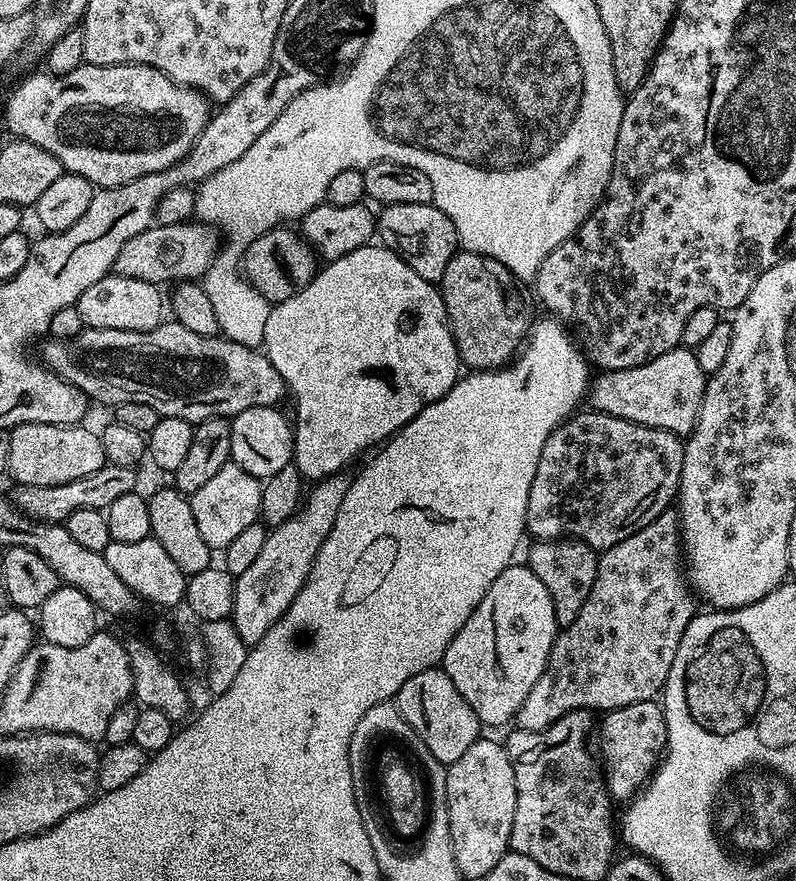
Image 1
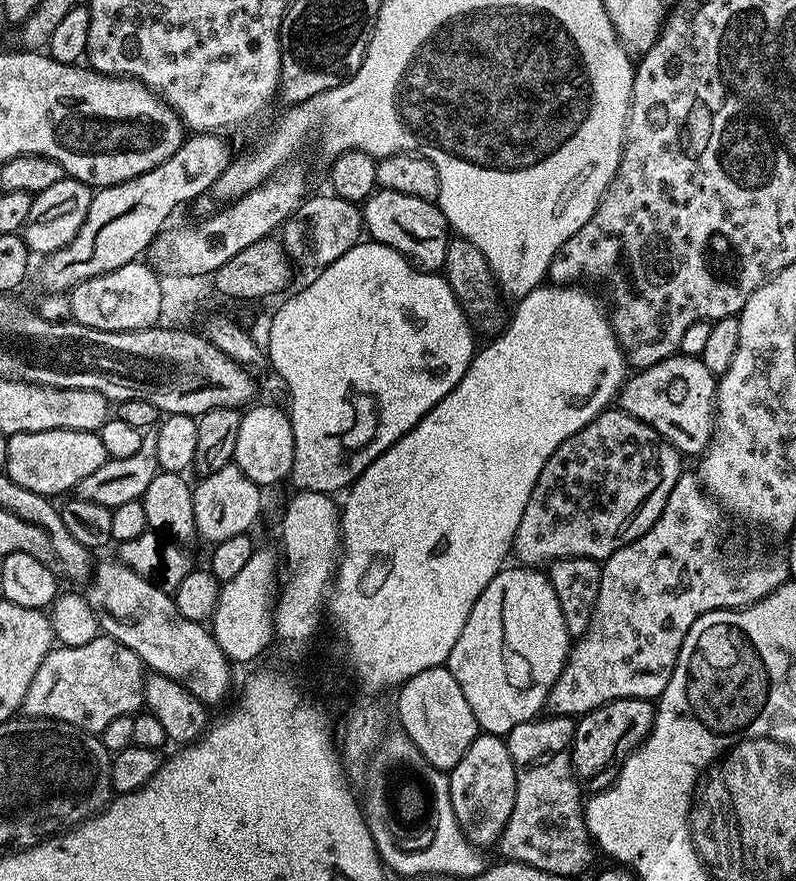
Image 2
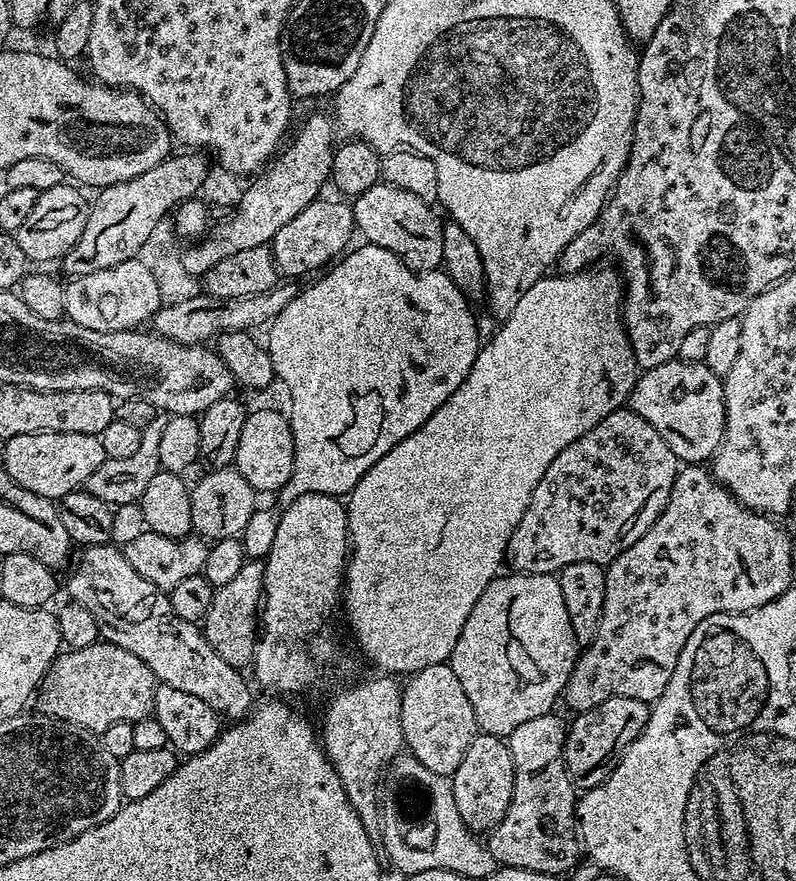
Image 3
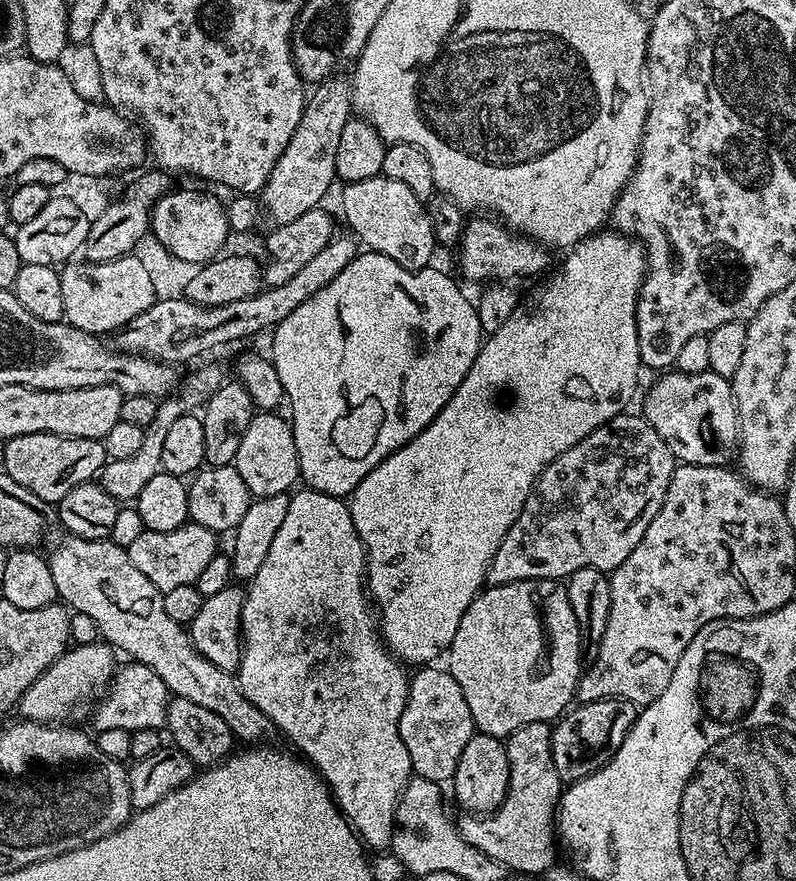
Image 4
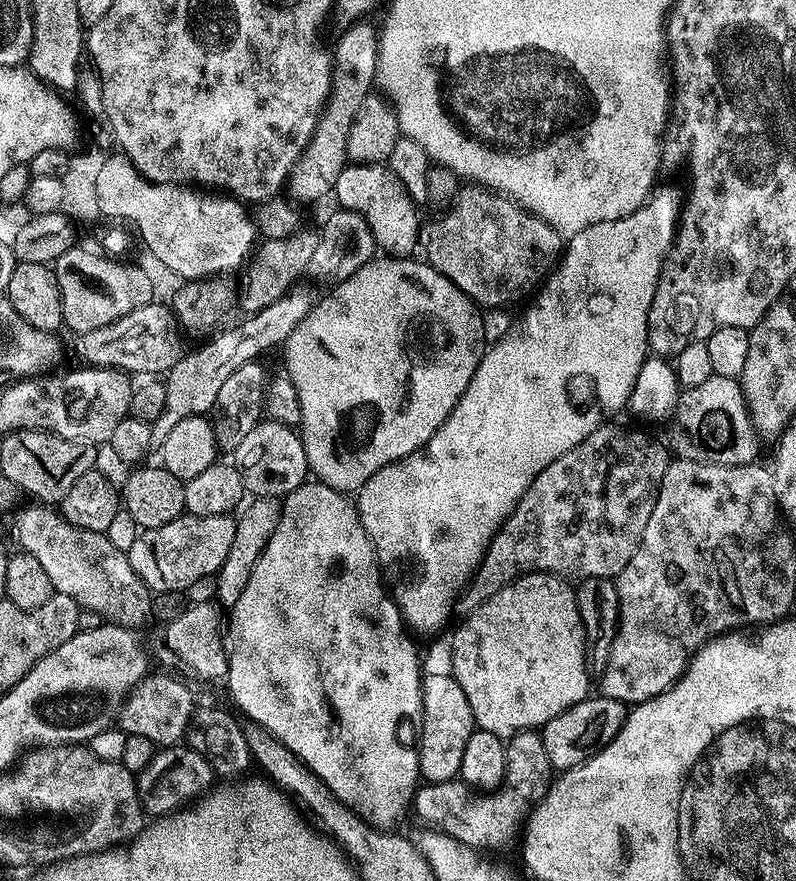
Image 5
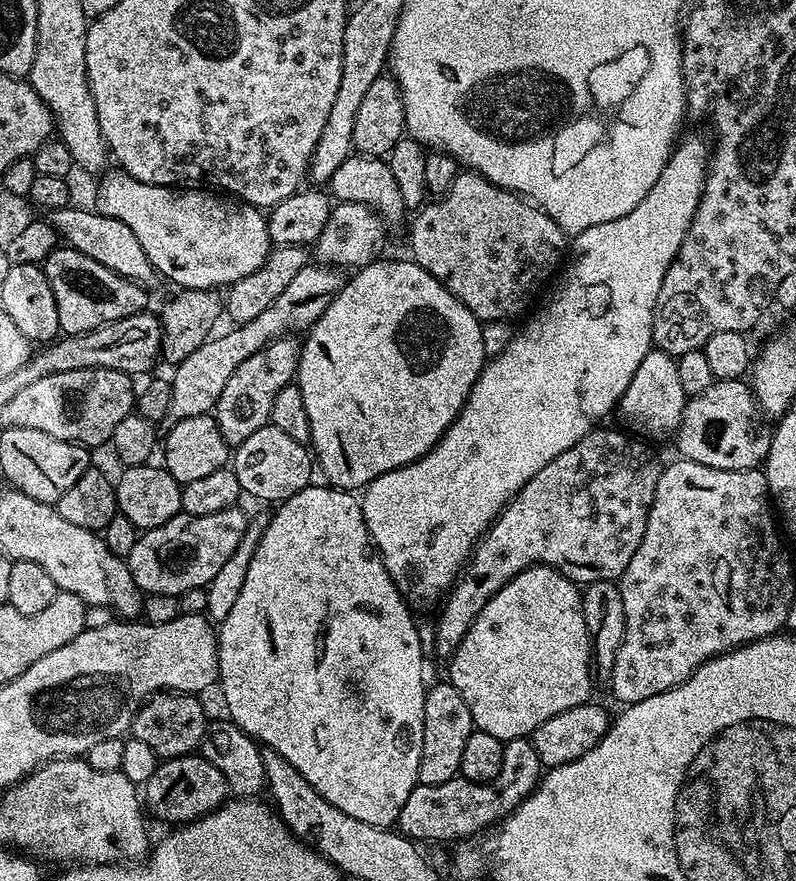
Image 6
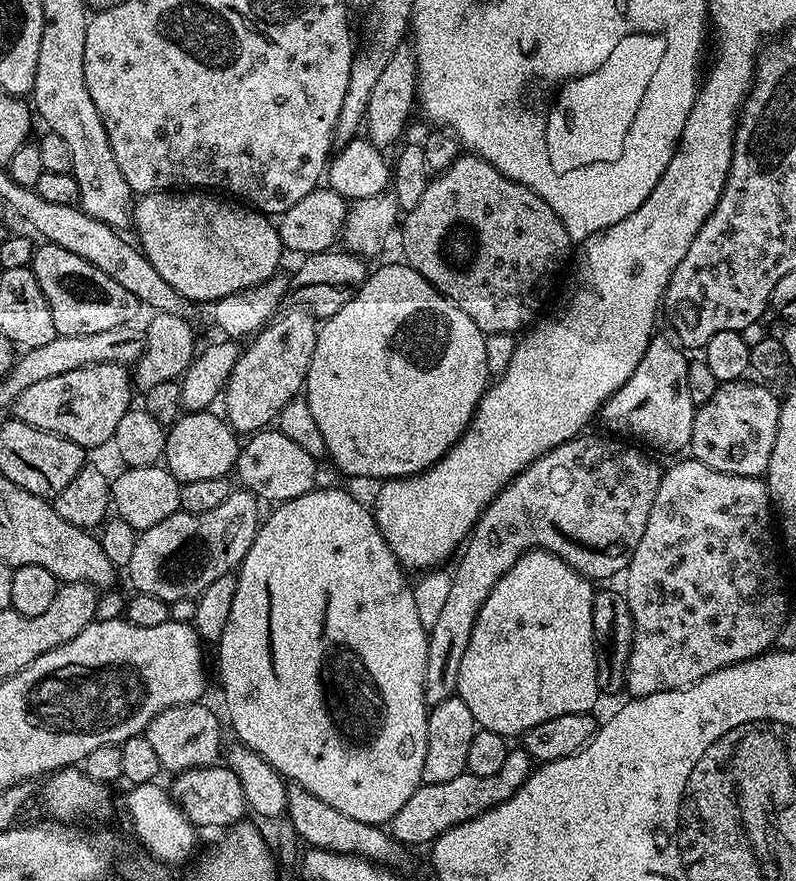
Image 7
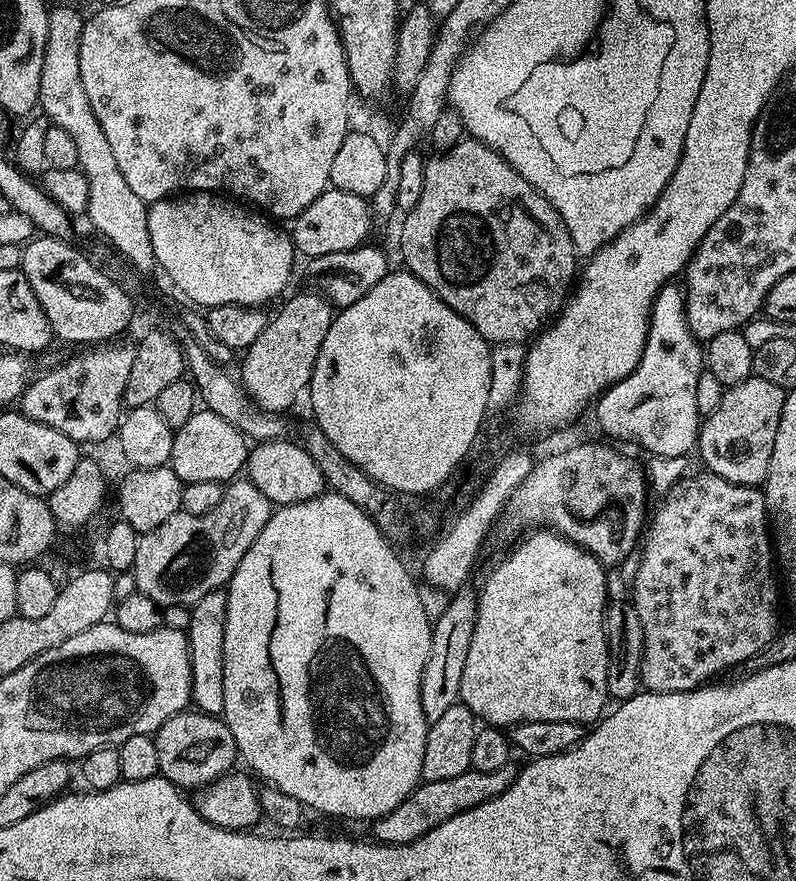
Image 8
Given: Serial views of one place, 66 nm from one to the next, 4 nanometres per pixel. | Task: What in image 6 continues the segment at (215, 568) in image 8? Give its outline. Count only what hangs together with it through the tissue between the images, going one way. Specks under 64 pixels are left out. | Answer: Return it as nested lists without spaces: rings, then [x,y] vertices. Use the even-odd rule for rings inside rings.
[[[233,506],[218,510],[218,514],[181,514],[170,518],[170,522],[162,522],[162,526],[145,528],[137,535],[134,550],[126,558],[130,574],[145,594],[170,594],[179,598],[186,590],[207,589],[214,574],[238,550],[238,542],[242,542],[249,523],[240,506]]]

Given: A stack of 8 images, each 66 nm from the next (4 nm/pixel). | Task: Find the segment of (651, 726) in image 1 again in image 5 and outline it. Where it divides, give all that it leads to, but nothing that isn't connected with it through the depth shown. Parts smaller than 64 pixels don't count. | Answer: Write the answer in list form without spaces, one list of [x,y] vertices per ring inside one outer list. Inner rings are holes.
[[[592,694],[587,700],[570,706],[570,710],[562,710],[558,718],[550,718],[550,722],[544,724],[540,737],[546,746],[546,758],[550,758],[553,769],[557,773],[569,772],[598,754],[619,734],[625,715],[626,705],[622,701]]]

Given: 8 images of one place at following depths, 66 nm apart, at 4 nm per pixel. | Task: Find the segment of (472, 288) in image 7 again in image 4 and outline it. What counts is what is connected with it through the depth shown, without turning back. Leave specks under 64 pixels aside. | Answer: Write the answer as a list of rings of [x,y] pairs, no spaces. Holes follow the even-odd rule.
[[[484,218],[488,220],[469,219],[460,233],[458,249],[460,248],[460,272],[468,280],[488,280],[484,282],[504,282],[512,280],[515,276],[539,277],[544,267],[548,264],[549,249],[545,245],[527,237],[521,236],[505,226],[499,219]]]

